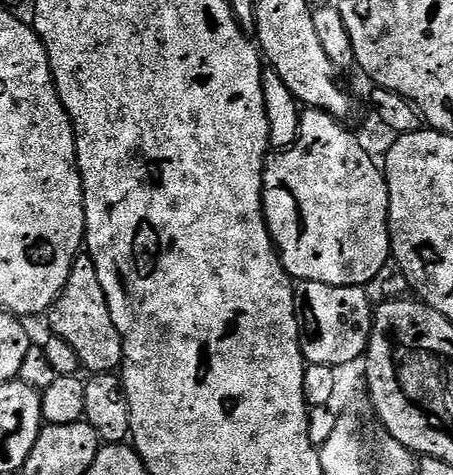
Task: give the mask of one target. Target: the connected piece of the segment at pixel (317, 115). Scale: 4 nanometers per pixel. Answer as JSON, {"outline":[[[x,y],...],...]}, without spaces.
{"outline":[[[307,108],[301,116],[301,128],[297,140],[288,150],[272,153],[268,157],[263,169],[263,215],[267,221],[267,227],[271,238],[275,242],[275,248],[279,251],[279,258],[283,261],[284,268],[292,279],[300,282],[320,282],[321,284],[333,284],[334,286],[362,286],[366,288],[373,276],[381,271],[381,268],[392,261],[391,252],[391,223],[389,222],[389,188],[387,187],[386,173],[377,163],[371,159],[371,154],[355,139],[351,130],[346,130],[344,123],[332,114],[323,110]]]}

